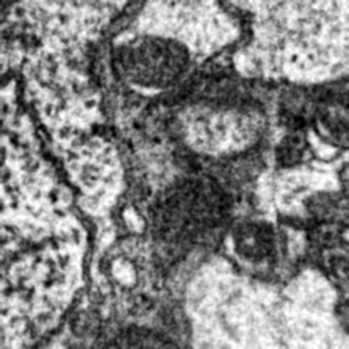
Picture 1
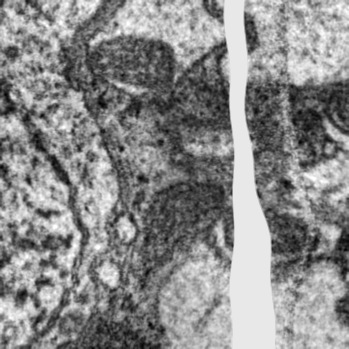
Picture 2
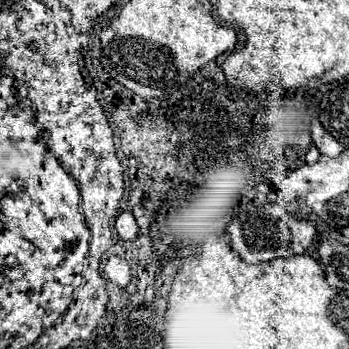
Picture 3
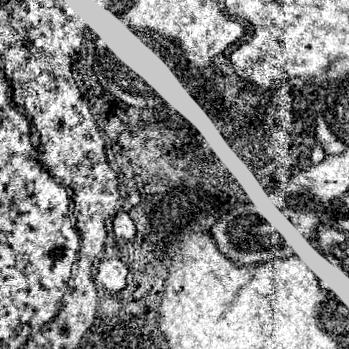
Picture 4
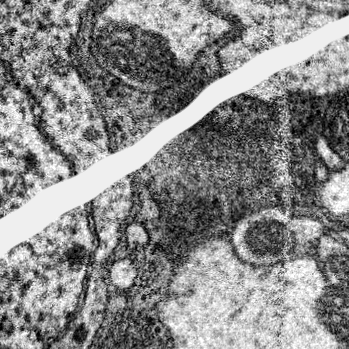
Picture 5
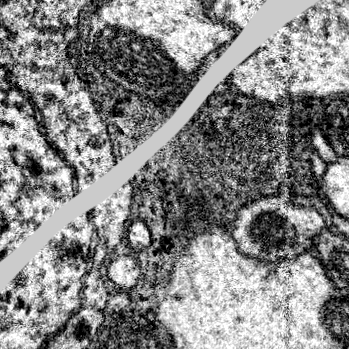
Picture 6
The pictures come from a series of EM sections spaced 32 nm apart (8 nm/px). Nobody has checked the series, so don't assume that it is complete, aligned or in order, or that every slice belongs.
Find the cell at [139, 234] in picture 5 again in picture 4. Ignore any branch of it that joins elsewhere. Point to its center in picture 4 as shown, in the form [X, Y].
[125, 231]

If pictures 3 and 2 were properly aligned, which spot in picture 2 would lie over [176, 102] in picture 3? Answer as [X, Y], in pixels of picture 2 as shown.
[170, 105]

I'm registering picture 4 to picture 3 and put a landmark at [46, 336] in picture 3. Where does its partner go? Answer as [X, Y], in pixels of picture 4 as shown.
[33, 342]

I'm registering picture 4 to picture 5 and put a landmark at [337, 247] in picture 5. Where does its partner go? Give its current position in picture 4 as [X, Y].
[335, 233]

